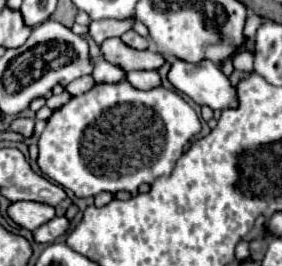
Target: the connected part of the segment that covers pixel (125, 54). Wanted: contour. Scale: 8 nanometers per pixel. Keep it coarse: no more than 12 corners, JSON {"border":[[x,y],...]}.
{"border":[[119,37],[101,43],[103,59],[133,69],[157,69],[159,53],[135,51]]}

